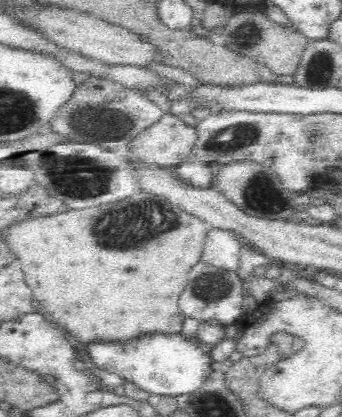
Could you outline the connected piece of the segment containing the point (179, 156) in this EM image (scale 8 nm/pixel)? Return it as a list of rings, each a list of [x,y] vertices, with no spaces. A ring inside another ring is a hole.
[[[169,113],[128,144],[127,157],[134,161],[178,166],[192,158],[198,140],[197,125],[190,126]]]

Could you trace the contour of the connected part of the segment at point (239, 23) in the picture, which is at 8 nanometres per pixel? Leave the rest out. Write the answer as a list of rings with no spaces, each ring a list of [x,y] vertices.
[[[262,11],[242,12],[231,14],[224,24],[220,39],[221,44],[228,49],[264,64],[275,76],[292,75],[302,58],[303,51],[310,41],[295,28],[278,24],[268,18]]]

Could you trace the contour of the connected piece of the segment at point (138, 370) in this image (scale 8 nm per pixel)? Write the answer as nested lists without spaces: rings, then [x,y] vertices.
[[[152,334],[143,336],[126,345],[106,345],[95,343],[90,346],[90,356],[100,368],[120,375],[120,378],[133,382],[138,388],[150,394],[177,397],[197,389],[198,385],[213,371],[210,353],[200,350],[196,344],[184,336],[172,334]]]

